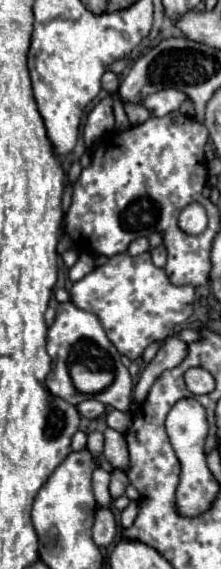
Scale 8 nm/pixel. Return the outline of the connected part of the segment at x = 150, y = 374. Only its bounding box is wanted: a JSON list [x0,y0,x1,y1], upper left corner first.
[134,336,188,406]

